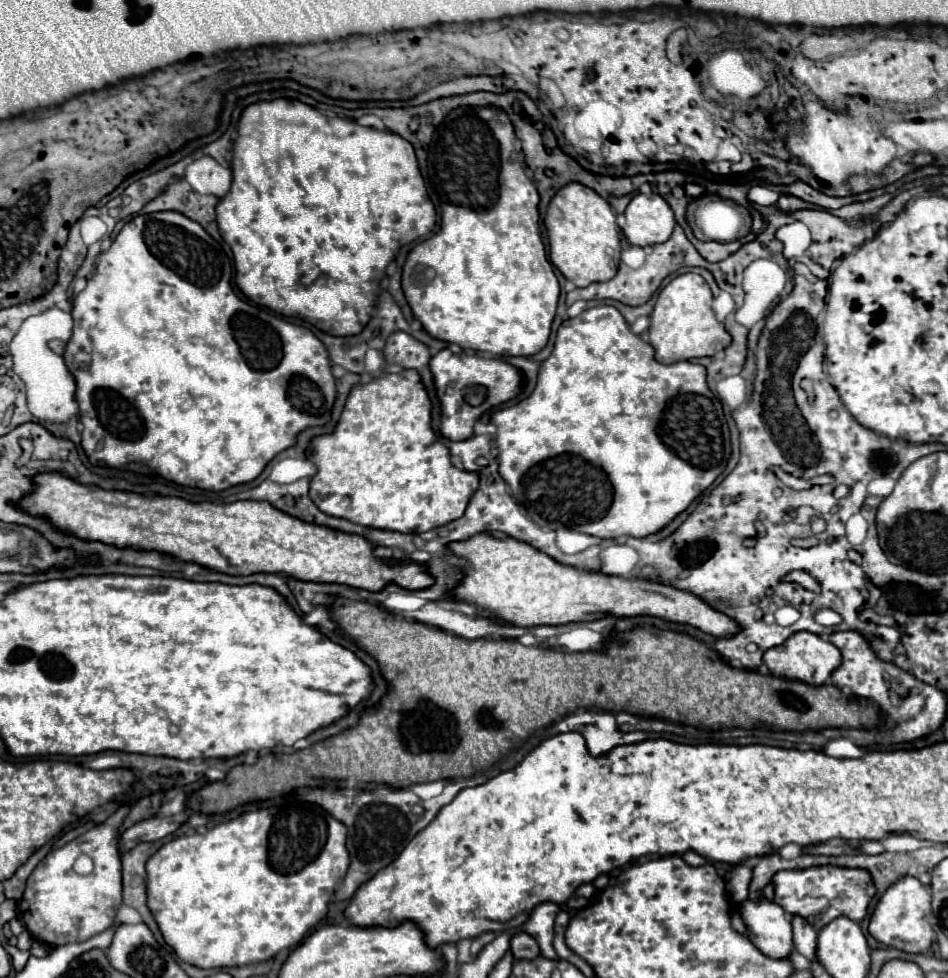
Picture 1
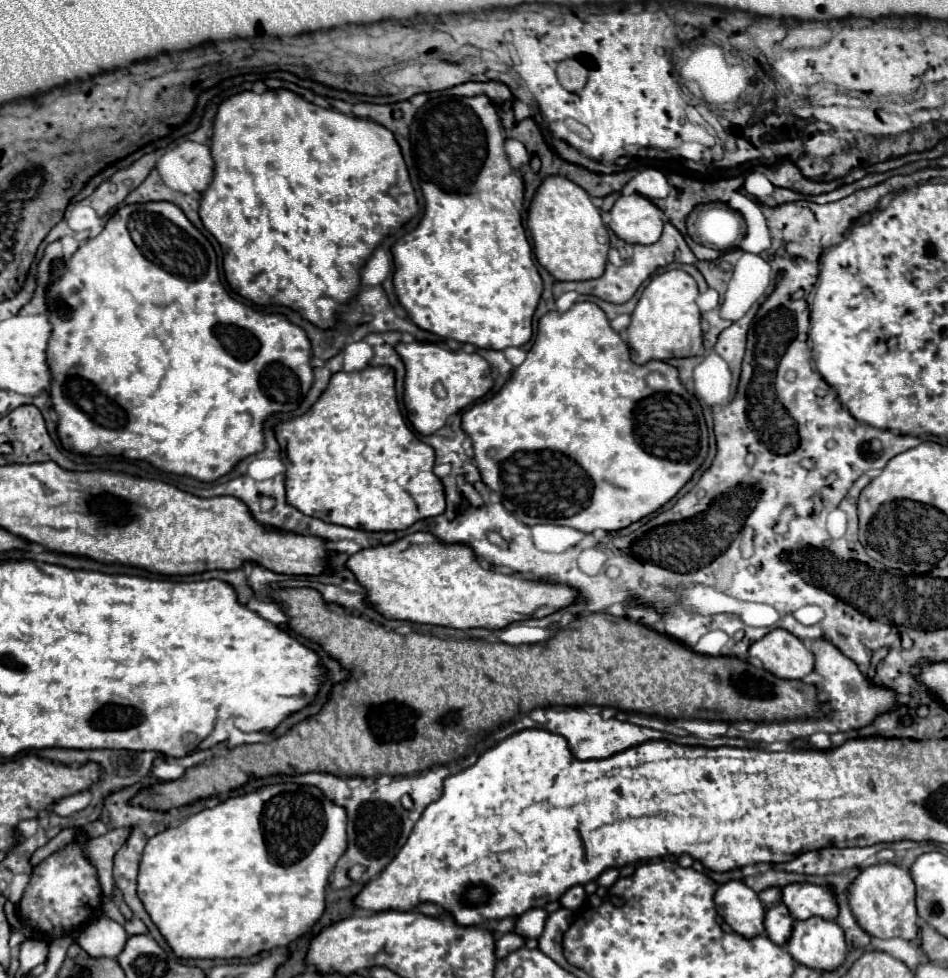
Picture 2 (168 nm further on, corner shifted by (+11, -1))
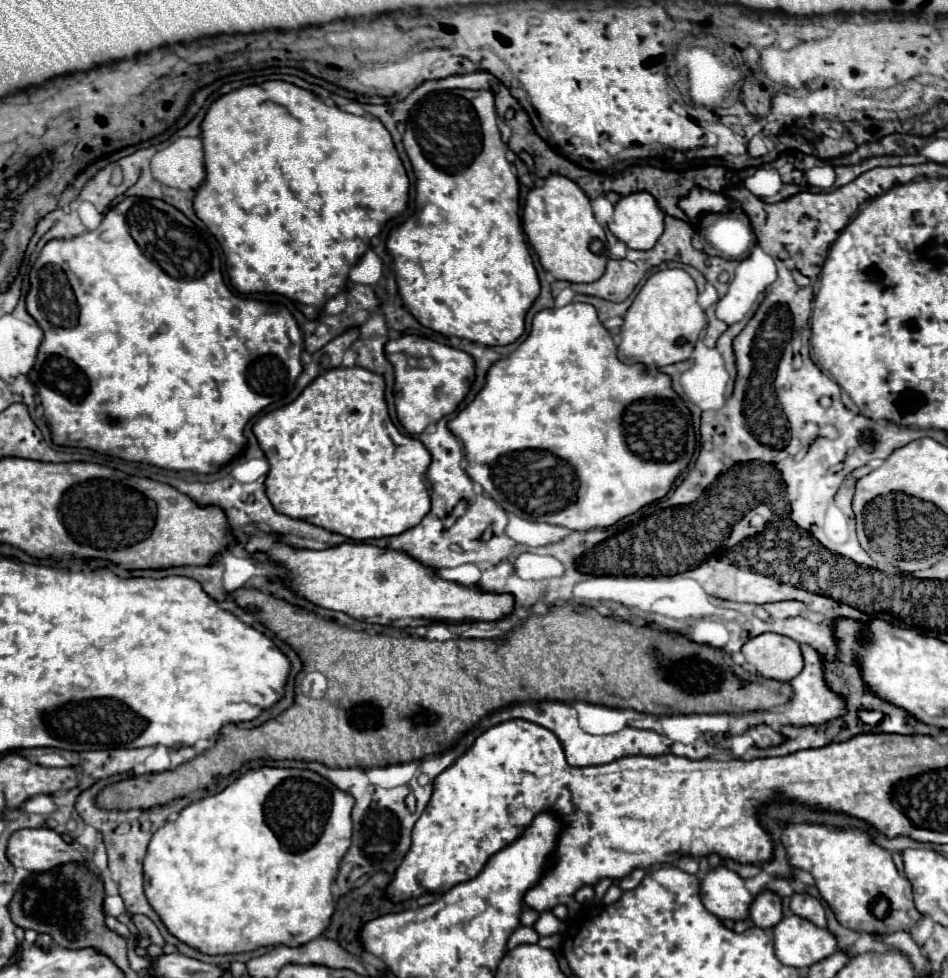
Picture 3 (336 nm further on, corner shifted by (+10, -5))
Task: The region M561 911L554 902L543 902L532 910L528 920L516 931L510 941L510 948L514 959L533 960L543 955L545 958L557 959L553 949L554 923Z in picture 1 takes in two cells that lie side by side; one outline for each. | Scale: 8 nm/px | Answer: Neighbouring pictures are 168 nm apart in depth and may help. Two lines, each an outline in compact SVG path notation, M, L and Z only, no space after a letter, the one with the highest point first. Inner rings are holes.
M543 902L532 910L528 920L519 928L519 931L529 934L538 942L541 955L545 958L557 959L556 951L553 949L554 923L557 914L561 911L559 905L554 902Z
M519 930L513 935L509 950L511 950L515 960L533 960L533 958L541 956L541 950L536 939Z

